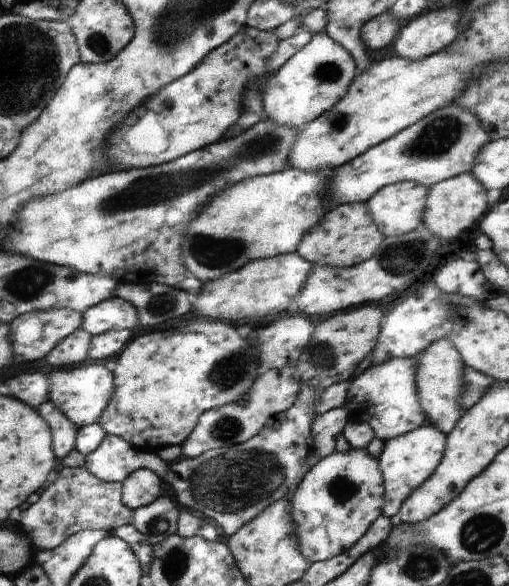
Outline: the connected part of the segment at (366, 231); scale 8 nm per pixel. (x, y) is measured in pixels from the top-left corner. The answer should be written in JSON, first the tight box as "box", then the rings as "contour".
{"box":[296,203,384,268],"contour":[[[362,203],[341,204],[329,208],[324,219],[300,241],[296,254],[311,264],[350,268],[372,259],[383,241],[384,237],[373,223],[365,205]]]}

